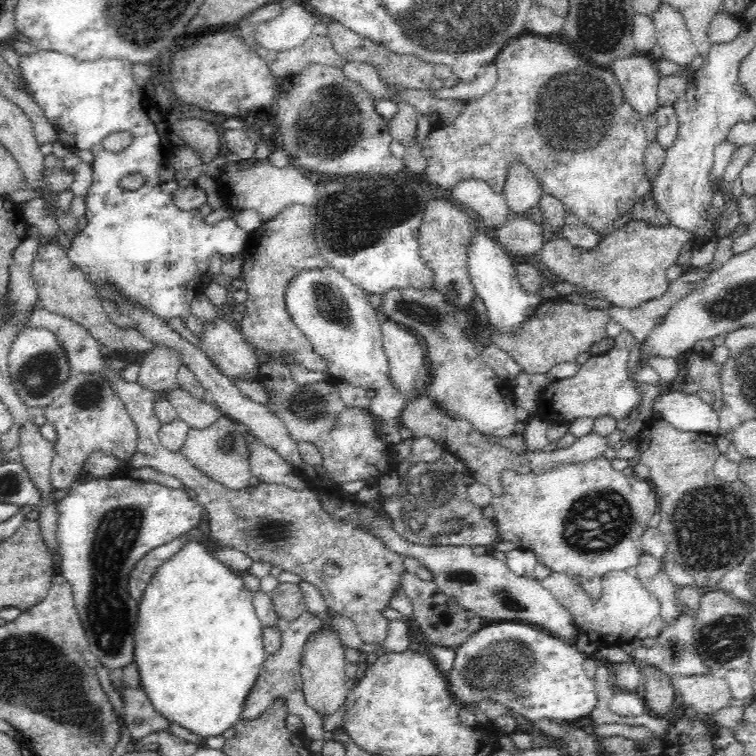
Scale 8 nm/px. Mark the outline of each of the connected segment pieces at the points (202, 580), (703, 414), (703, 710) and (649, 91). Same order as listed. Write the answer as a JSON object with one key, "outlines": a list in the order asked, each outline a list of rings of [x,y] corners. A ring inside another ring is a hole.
{"outlines":[[[[188,542],[178,554],[174,554],[168,562],[164,562],[158,568],[158,572],[150,580],[150,584],[144,590],[144,596],[140,600],[140,616],[138,616],[136,630],[134,630],[134,662],[138,664],[142,688],[148,694],[154,710],[160,716],[166,716],[168,722],[176,722],[182,728],[188,728],[188,732],[192,732],[196,736],[202,736],[204,740],[210,738],[210,736],[220,736],[220,734],[224,734],[224,730],[236,726],[242,718],[248,694],[254,688],[254,684],[258,682],[260,670],[264,668],[264,662],[266,662],[268,652],[266,652],[264,640],[262,640],[262,626],[264,624],[262,624],[262,620],[258,620],[256,608],[254,608],[254,594],[246,588],[244,580],[238,574],[234,574],[230,568],[226,568],[224,564],[216,562],[210,554],[206,554],[198,542]]],[[[670,392],[654,400],[652,416],[662,416],[674,428],[690,434],[718,436],[720,414],[712,410],[710,404],[702,402],[696,394]]],[[[708,672],[700,676],[680,676],[674,686],[684,698],[684,704],[690,710],[696,710],[700,718],[708,718],[714,712],[732,704],[732,692],[726,684],[724,674]]],[[[648,54],[618,58],[610,70],[622,88],[626,104],[634,108],[642,122],[648,116],[656,116],[656,110],[660,108],[658,84],[662,74]]]]}

